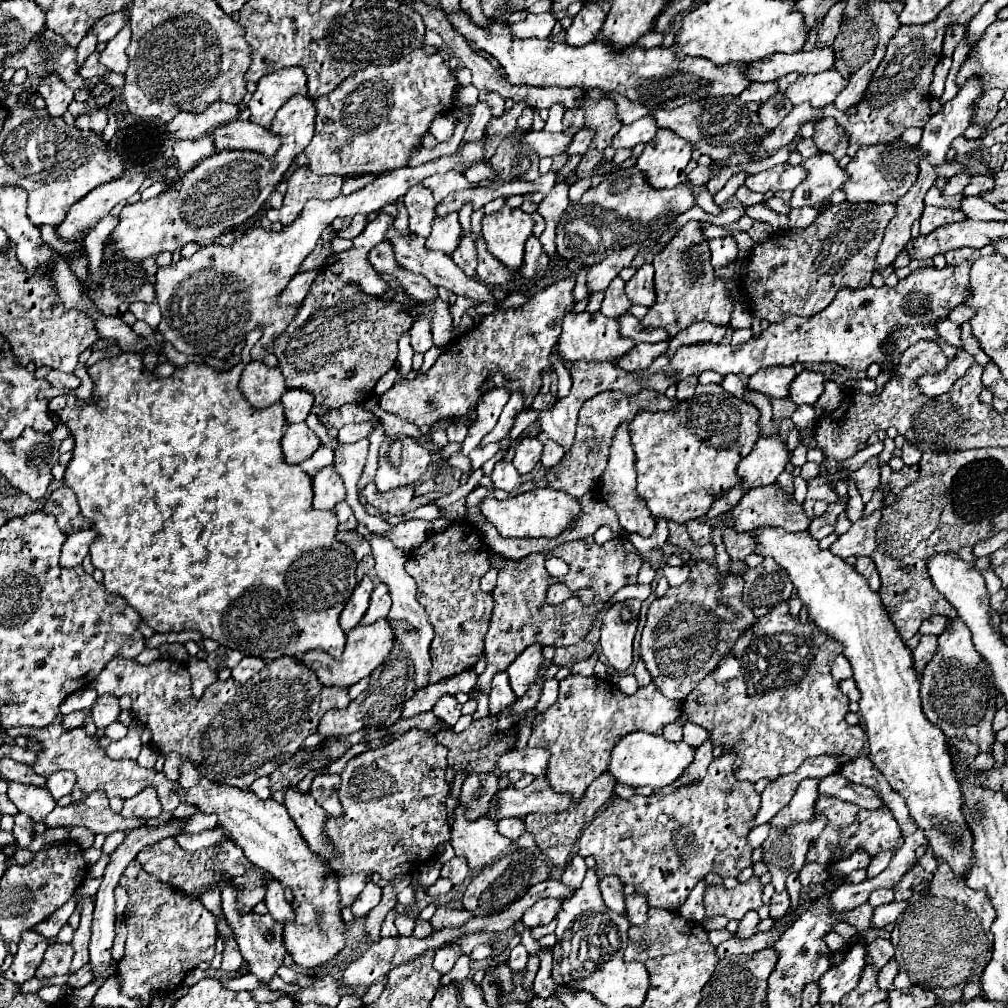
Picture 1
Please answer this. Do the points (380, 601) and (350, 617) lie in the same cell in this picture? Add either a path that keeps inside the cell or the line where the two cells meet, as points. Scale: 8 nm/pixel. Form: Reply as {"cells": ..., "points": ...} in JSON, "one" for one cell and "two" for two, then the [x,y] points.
{"cells":"two","points":[[359,624],[359,621],[361,621],[363,615],[365,615],[367,609],[369,608],[370,598],[373,594],[374,587]]}

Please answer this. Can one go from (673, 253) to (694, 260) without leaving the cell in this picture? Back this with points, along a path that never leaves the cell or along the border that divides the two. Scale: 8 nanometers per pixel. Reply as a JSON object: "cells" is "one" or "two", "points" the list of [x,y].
{"cells":"one","points":[[683,255]]}

